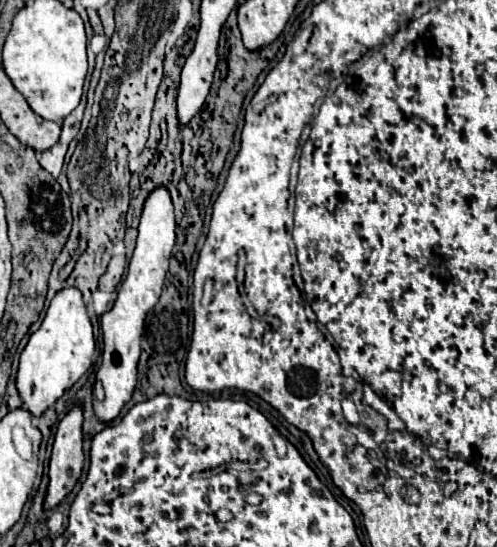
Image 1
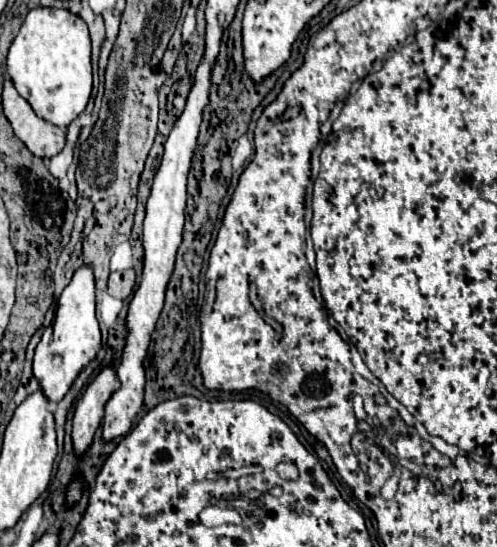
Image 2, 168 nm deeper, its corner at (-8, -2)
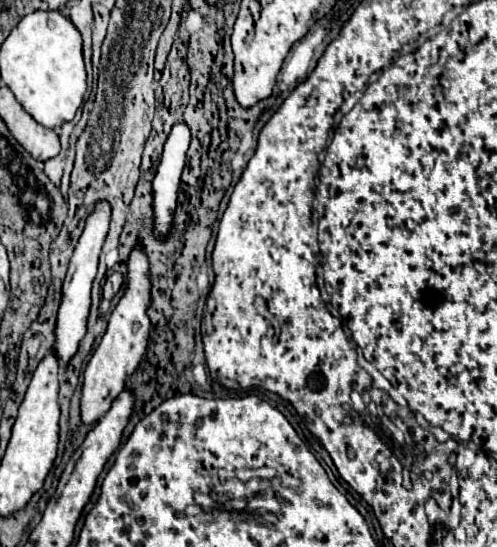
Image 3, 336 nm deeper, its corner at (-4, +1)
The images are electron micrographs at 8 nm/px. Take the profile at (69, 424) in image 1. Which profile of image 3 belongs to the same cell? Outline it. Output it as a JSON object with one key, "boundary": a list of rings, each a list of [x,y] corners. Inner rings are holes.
{"boundary":[[[135,248],[129,258],[129,274],[127,274],[127,288],[123,298],[119,300],[117,308],[113,310],[109,318],[109,326],[105,336],[101,338],[97,350],[93,352],[85,372],[83,372],[83,390],[81,390],[81,420],[83,424],[95,424],[109,408],[113,398],[125,388],[127,378],[137,368],[141,356],[145,354],[147,336],[151,322],[145,314],[149,306],[149,268],[147,268],[147,256],[141,248]]]}

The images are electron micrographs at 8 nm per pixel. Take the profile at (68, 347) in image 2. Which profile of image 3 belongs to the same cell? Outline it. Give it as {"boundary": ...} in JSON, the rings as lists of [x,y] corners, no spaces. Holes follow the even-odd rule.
{"boundary":[[[101,202],[97,204],[97,208],[93,210],[93,214],[87,220],[87,226],[75,246],[75,252],[71,256],[69,262],[69,270],[67,270],[67,278],[63,282],[63,296],[61,296],[61,304],[59,304],[59,312],[57,312],[57,322],[55,322],[55,356],[59,358],[59,362],[63,366],[69,364],[69,360],[77,354],[81,340],[87,334],[87,316],[89,316],[89,306],[91,306],[91,284],[95,280],[97,274],[97,258],[101,252],[101,246],[105,242],[107,230],[109,230],[109,214],[111,208],[109,204]]]}

